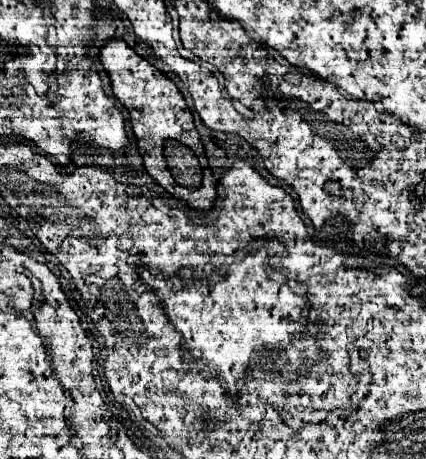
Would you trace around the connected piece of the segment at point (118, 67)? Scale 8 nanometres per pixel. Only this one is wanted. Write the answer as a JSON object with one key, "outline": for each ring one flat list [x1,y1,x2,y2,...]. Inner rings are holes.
{"outline":[[118,38,108,40,100,48,100,56,98,58,100,58,104,70,108,72,110,82,112,82,112,94,130,112,130,124,132,124,134,136,138,140,138,152,144,158,146,172,162,188,166,188,174,198,186,200,188,206,192,206,196,210,210,210,216,194,202,194,202,192,216,192,216,180,214,180,214,176,210,172,208,172,208,184,204,180,200,180,200,186,198,188,184,188,184,186,176,184,176,180,172,176,172,172,178,174,178,170,186,170,186,168,198,166,198,160,200,160,202,166,206,166,204,146,200,142,198,130,196,130,194,120,192,120,192,114,190,114,190,110,188,110,188,106,184,102,184,96,180,94,180,90,176,88,176,84,172,80,168,80,148,60,144,60,142,56,138,56,124,40,118,40],[168,138,172,138,172,142],[164,140,168,140,168,142,164,144],[174,140,178,140,178,142,174,142]]}

